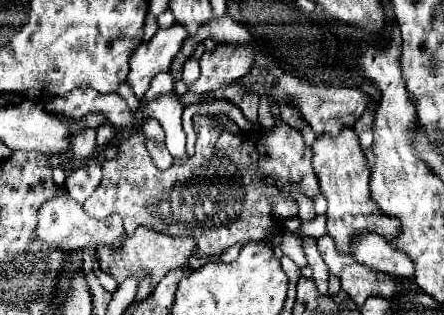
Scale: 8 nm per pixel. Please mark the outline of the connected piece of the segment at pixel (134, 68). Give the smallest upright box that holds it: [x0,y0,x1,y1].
[127,22,187,100]

